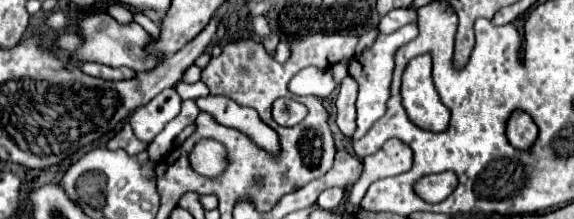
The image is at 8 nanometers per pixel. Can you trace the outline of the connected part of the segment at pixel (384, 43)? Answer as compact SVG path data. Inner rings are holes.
M416 23L406 24L400 30L384 36L378 34L376 42L364 50L362 54L356 54L350 64L348 64L348 74L358 82L358 100L356 100L356 110L358 110L358 130L354 132L352 140L360 140L370 126L384 114L386 110L386 102L388 102L388 94L390 94L390 82L392 82L392 70L394 70L394 52L400 48L400 44L410 42L412 38L416 38L418 34L418 26Z

